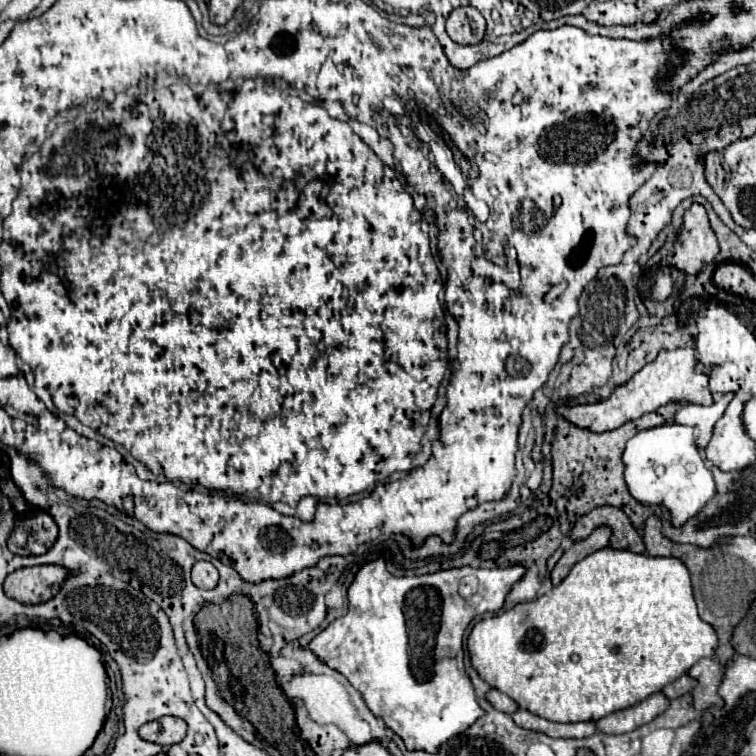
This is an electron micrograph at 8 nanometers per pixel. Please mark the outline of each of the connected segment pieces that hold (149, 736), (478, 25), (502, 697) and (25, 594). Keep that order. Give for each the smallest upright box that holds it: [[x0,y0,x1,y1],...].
[[139,717,187,747],[447,7,485,45],[487,689,517,713],[3,565,67,605]]

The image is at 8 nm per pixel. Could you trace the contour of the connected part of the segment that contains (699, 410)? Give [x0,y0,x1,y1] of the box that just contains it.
[673,393,733,449]

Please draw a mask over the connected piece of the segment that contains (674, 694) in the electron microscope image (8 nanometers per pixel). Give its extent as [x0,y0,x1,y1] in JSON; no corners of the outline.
[661,675,697,699]

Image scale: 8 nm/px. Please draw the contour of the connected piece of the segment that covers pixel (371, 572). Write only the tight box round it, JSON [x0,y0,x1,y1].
[309,559,525,753]

